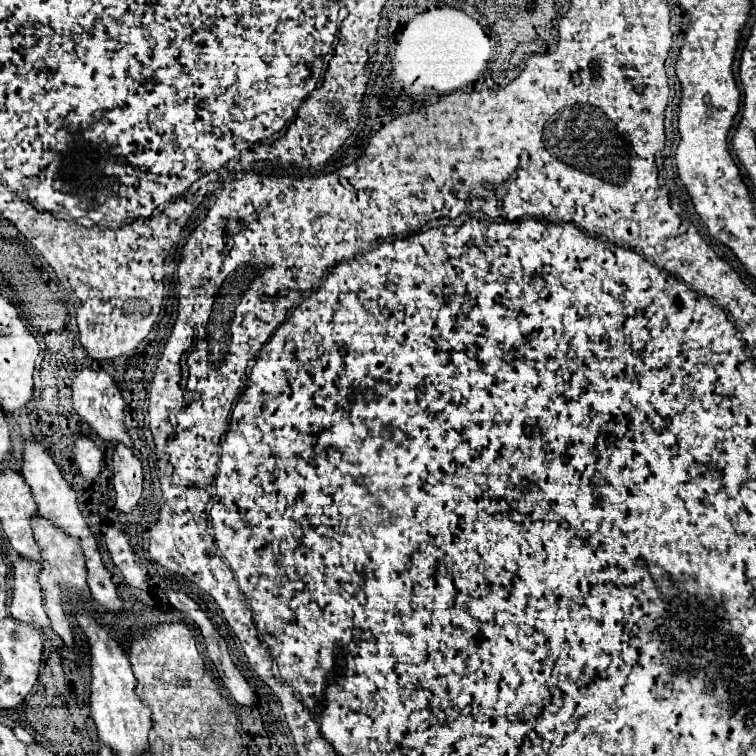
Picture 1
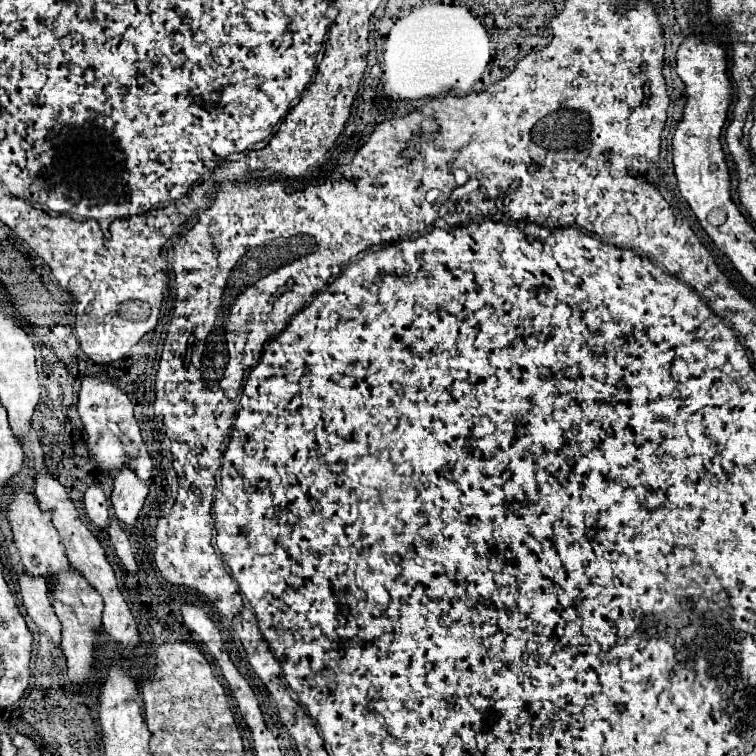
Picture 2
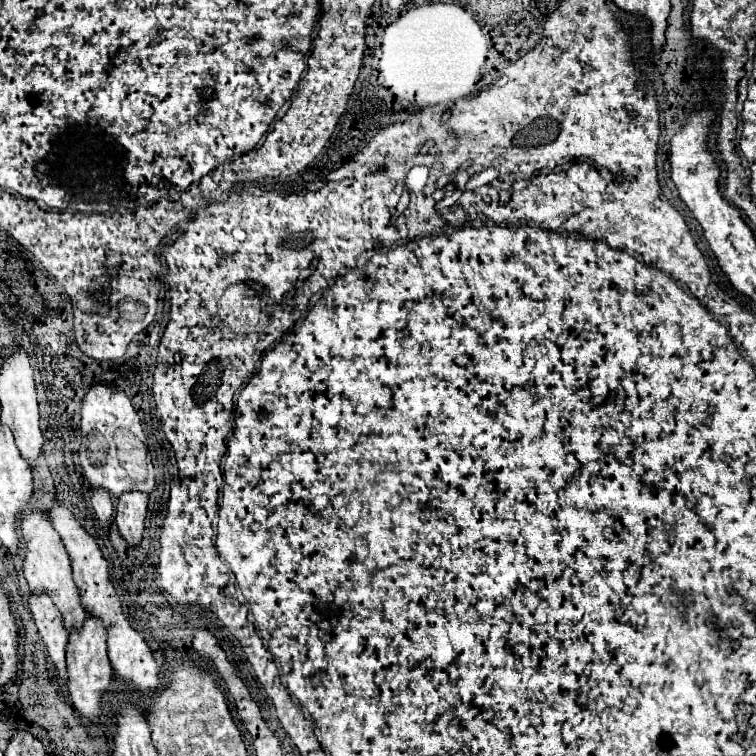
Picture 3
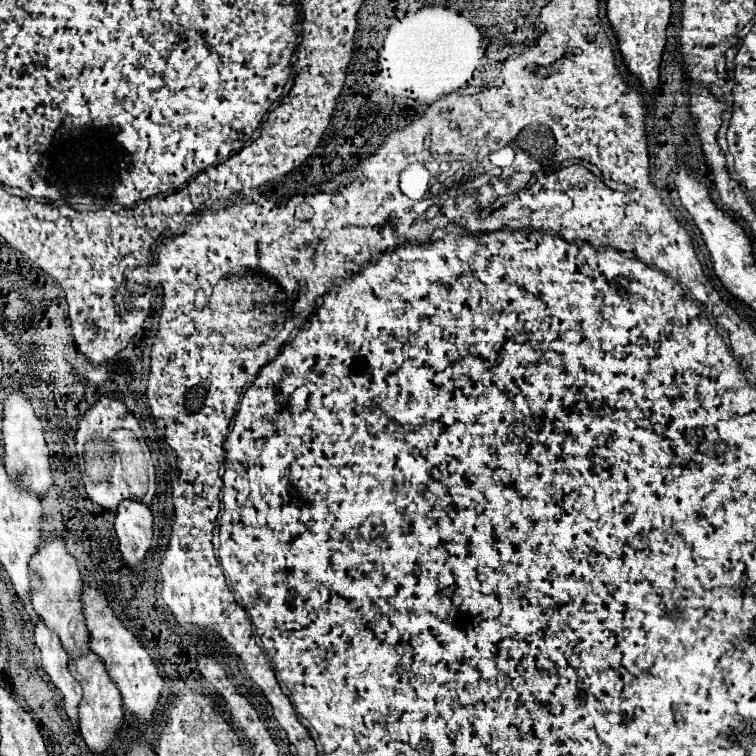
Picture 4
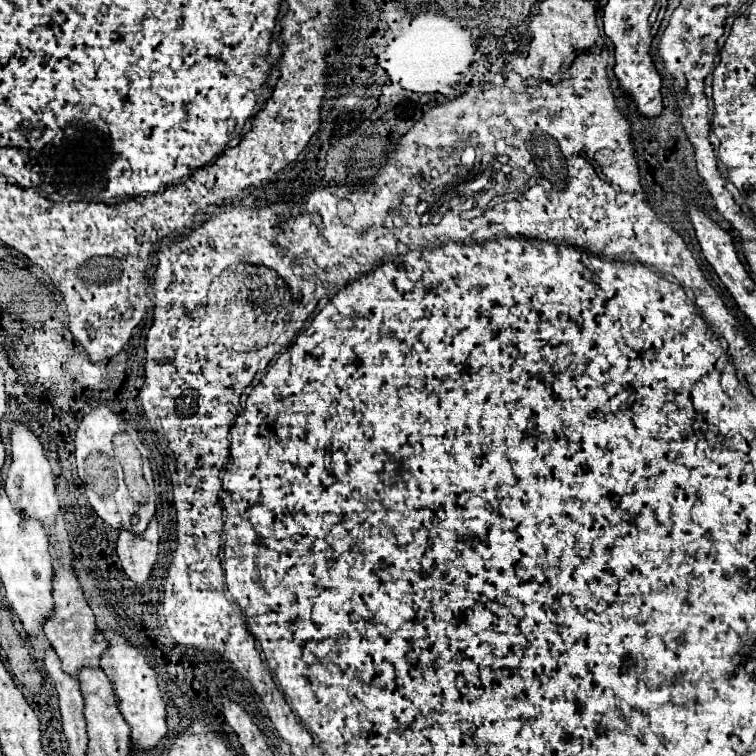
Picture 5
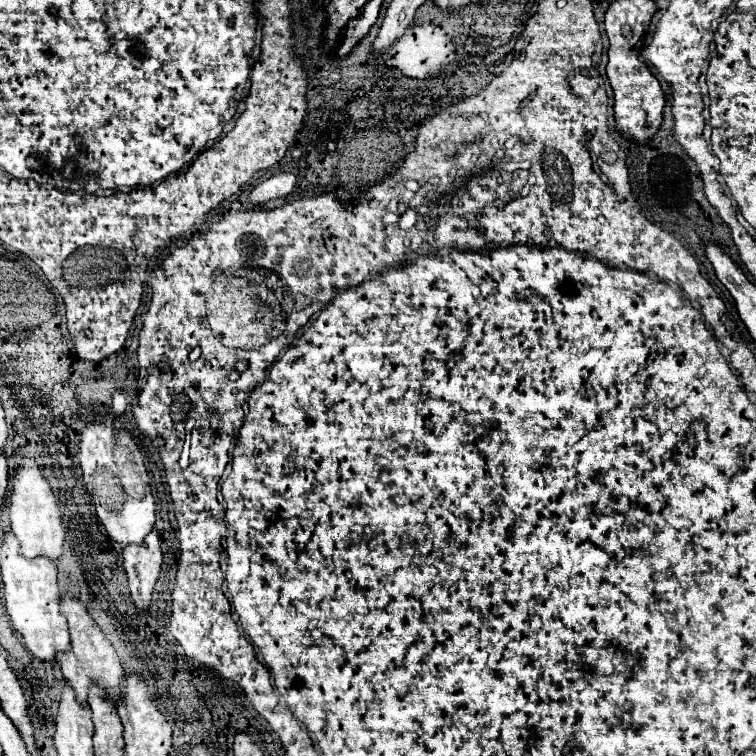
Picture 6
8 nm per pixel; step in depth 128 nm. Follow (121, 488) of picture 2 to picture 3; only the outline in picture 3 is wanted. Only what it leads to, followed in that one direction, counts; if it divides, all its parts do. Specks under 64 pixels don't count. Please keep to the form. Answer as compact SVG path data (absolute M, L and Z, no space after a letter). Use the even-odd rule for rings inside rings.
M124 492L118 498L116 524L118 524L124 540L132 546L138 546L142 540L146 504L148 504L148 494L144 494L144 492Z

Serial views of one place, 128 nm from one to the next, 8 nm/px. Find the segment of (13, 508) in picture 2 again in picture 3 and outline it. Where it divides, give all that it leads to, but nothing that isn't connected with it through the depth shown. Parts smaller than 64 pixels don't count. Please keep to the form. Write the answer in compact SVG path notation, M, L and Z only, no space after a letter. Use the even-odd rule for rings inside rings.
M32 510L32 512L26 512L22 516L20 532L22 532L22 540L26 542L24 578L26 578L28 586L30 588L40 588L42 592L48 592L48 596L52 598L52 602L56 604L56 608L64 616L66 630L80 628L80 620L84 620L86 610L84 610L84 606L80 602L78 588L76 588L76 584L72 580L72 566L70 566L66 548L64 548L60 536L56 536L56 530L52 528L52 522L48 520L48 516L44 512Z

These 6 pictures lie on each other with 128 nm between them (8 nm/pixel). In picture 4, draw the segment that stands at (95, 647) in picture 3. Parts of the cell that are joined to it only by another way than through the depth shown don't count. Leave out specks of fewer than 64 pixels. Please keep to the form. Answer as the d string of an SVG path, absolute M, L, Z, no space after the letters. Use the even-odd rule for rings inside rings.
M88 652L86 656L70 658L68 668L70 668L72 676L82 684L82 690L84 690L84 696L78 704L78 720L80 720L82 738L94 754L100 754L114 742L114 738L120 730L120 724L122 724L124 714L122 714L120 692L118 692L116 684L110 680L108 670L104 666L104 660L100 656L96 656L94 652Z

